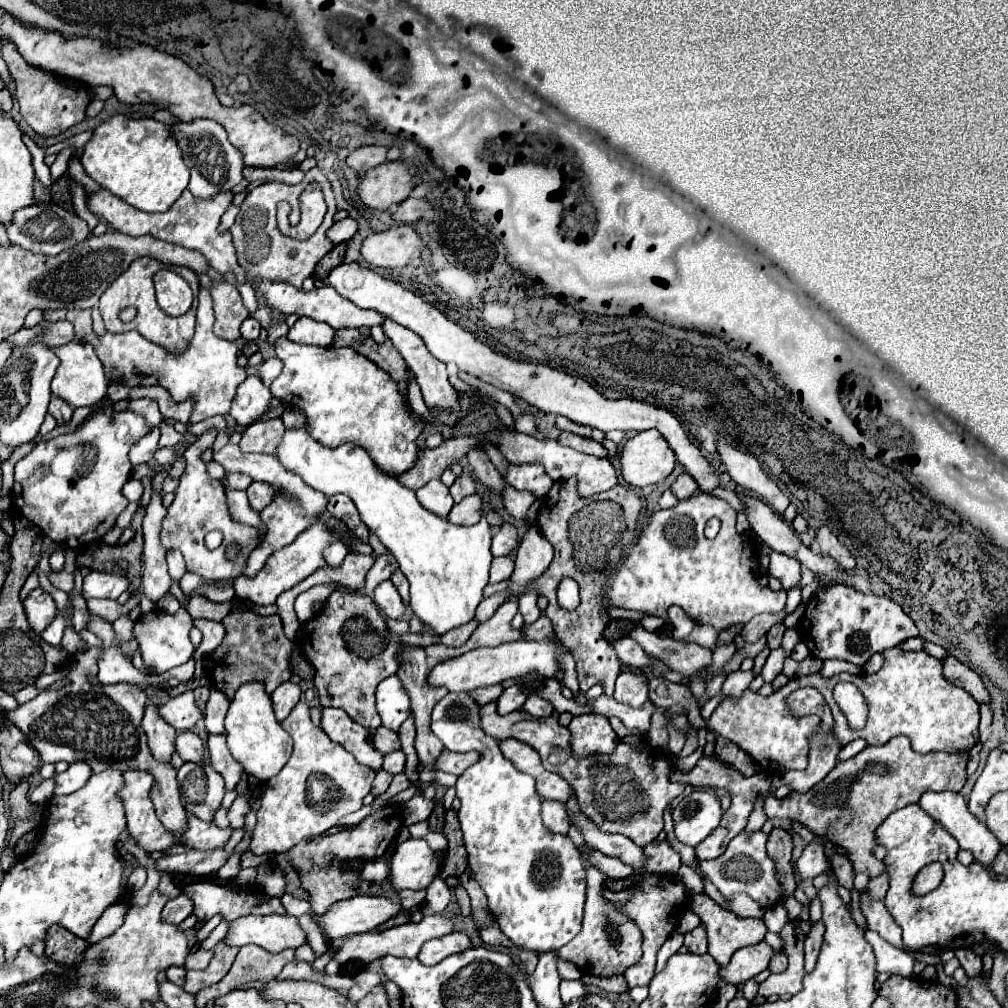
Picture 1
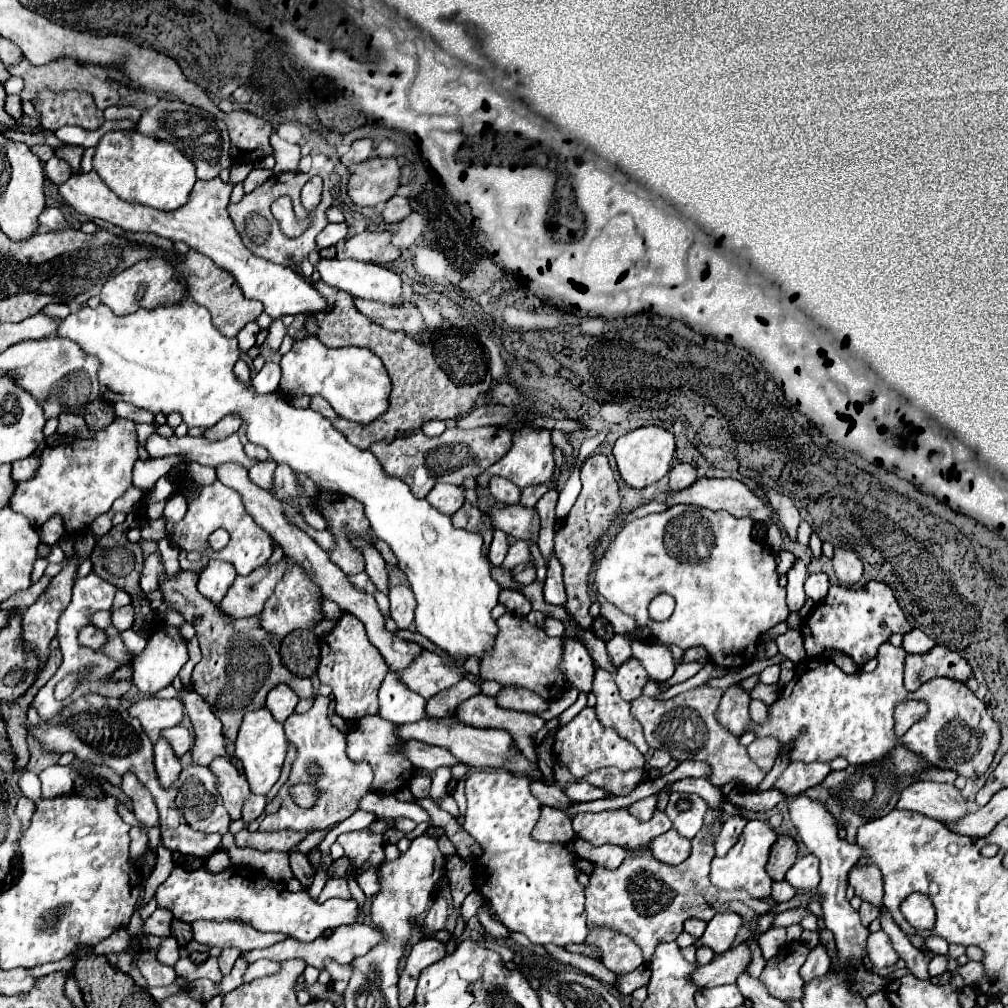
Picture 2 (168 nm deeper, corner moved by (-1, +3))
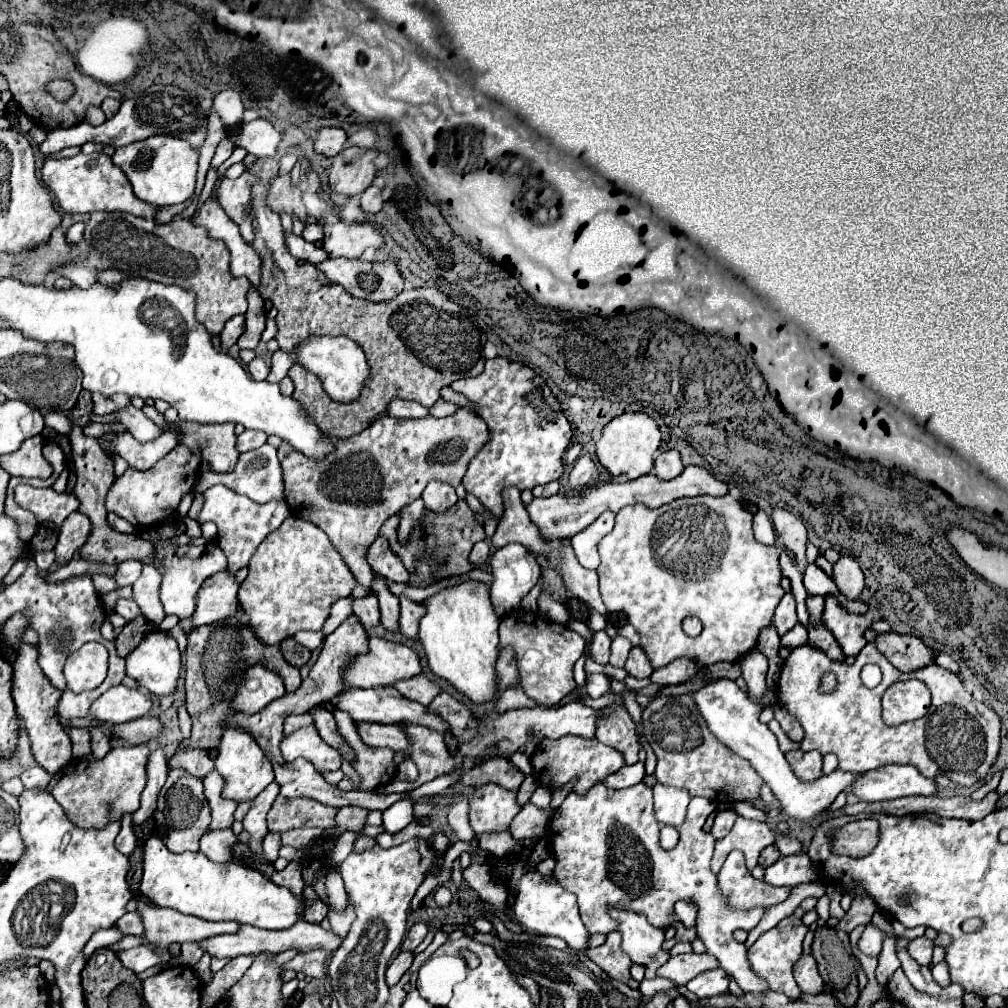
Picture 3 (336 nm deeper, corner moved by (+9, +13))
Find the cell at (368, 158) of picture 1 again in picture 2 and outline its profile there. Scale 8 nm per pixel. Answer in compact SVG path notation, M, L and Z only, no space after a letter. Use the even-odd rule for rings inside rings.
M358 139L358 141L352 143L350 151L344 153L344 155L340 157L340 161L348 167L348 165L354 165L354 163L362 163L362 161L366 161L368 157L372 157L372 153L374 153L372 139Z

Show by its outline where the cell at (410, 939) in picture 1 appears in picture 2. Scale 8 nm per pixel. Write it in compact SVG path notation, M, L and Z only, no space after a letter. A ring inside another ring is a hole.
M342 925L342 927L334 929L330 935L318 937L318 939L314 939L314 941L310 941L310 943L298 943L296 939L290 939L290 937L288 937L288 939L284 939L284 941L272 945L272 947L246 951L242 957L244 957L248 963L254 963L254 961L258 961L258 959L262 959L262 957L264 957L264 959L270 959L270 961L278 961L278 963L288 961L288 959L302 959L306 965L312 965L312 967L320 969L326 957L332 957L334 961L338 961L338 963L342 963L342 965L344 965L344 963L348 965L354 957L364 955L370 947L374 947L374 943L378 943L378 939L382 939L382 935L380 935L380 931L374 931L372 925Z

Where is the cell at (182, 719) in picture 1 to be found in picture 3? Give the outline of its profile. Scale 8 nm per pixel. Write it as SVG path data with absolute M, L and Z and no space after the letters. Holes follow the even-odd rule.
M124 685L112 687L102 693L90 707L90 713L98 721L134 721L146 717L152 711L152 695L144 689L128 689Z

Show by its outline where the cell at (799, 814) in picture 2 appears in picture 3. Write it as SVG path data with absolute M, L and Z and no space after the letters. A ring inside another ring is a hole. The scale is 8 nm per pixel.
M732 679L712 681L712 683L708 683L706 687L702 687L700 691L696 691L692 695L694 695L694 701L696 701L702 717L706 719L710 731L724 745L728 745L734 753L740 753L740 757L744 757L752 763L756 773L770 785L774 797L780 803L782 813L792 817L794 821L798 821L802 827L816 827L822 813L832 805L832 801L838 797L838 793L842 793L846 787L852 785L852 781L856 781L856 777L862 775L862 773L836 769L830 775L820 777L816 781L800 781L792 773L784 753L780 751L774 733L764 723L758 721L760 707L754 705L750 701L750 697Z

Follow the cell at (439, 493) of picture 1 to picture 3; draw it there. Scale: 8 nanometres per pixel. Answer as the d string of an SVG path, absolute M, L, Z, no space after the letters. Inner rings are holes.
M430 481L422 493L422 499L430 511L446 511L458 501L454 487L444 481Z

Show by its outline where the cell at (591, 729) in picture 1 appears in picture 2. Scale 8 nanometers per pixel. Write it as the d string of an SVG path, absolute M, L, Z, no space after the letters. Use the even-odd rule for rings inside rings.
M590 707L582 709L566 727L562 727L556 733L552 751L554 751L554 759L566 765L576 779L602 767L618 767L620 771L630 771L630 769L644 769L646 765L646 757L632 743L626 743L622 737L618 737L614 729L602 727L596 719L594 709Z

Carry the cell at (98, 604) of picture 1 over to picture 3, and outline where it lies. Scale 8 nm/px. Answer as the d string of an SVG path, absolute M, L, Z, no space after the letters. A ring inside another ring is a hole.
M118 599L114 611L116 611L118 615L122 615L126 621L132 621L134 617L140 615L140 607L138 607L134 601L130 601L130 599Z

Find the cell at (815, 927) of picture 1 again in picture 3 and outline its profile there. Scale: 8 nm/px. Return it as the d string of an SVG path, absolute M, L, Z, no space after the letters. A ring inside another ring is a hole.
M802 955L796 963L794 963L794 979L798 983L798 987L804 991L804 993L820 993L824 989L824 981L818 973L818 967L816 967L816 959L812 955Z

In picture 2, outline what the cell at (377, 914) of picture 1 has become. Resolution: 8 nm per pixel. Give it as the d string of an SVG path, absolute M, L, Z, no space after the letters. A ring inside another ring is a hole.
M230 865L216 875L202 867L196 871L174 867L170 877L156 889L154 899L160 909L168 909L176 919L186 923L192 923L194 919L234 919L254 927L256 931L284 933L286 937L296 937L306 943L320 937L326 929L352 925L358 915L358 903L354 899L330 899L326 903L316 903L306 891L292 893L284 883L272 881L256 869L238 865Z

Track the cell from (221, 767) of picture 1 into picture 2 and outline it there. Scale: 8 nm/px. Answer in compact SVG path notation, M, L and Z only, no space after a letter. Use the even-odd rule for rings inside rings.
M224 757L214 759L210 765L210 771L216 775L216 787L224 807L228 809L230 821L240 819L242 805L250 797L246 777L230 763L230 759L224 759Z

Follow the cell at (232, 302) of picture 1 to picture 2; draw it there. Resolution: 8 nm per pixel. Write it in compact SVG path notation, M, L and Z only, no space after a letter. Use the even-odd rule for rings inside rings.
M190 249L186 255L178 255L178 253L162 253L162 257L166 257L170 261L170 265L174 267L174 275L178 275L178 279L182 283L186 283L188 293L194 297L196 303L204 305L210 313L212 313L212 323L214 327L226 335L226 337L236 337L238 331L250 323L256 321L262 313L262 303L258 301L250 301L242 295L236 279L224 271L222 267L216 267L212 259L208 259L206 255L198 253L196 249Z

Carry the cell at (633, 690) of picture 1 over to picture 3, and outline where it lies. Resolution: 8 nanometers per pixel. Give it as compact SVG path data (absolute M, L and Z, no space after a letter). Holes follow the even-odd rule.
M616 637L612 639L612 655L610 655L610 665L612 667L618 667L618 669L624 669L624 663L628 659L628 653L632 649L632 643L626 639L626 637Z

